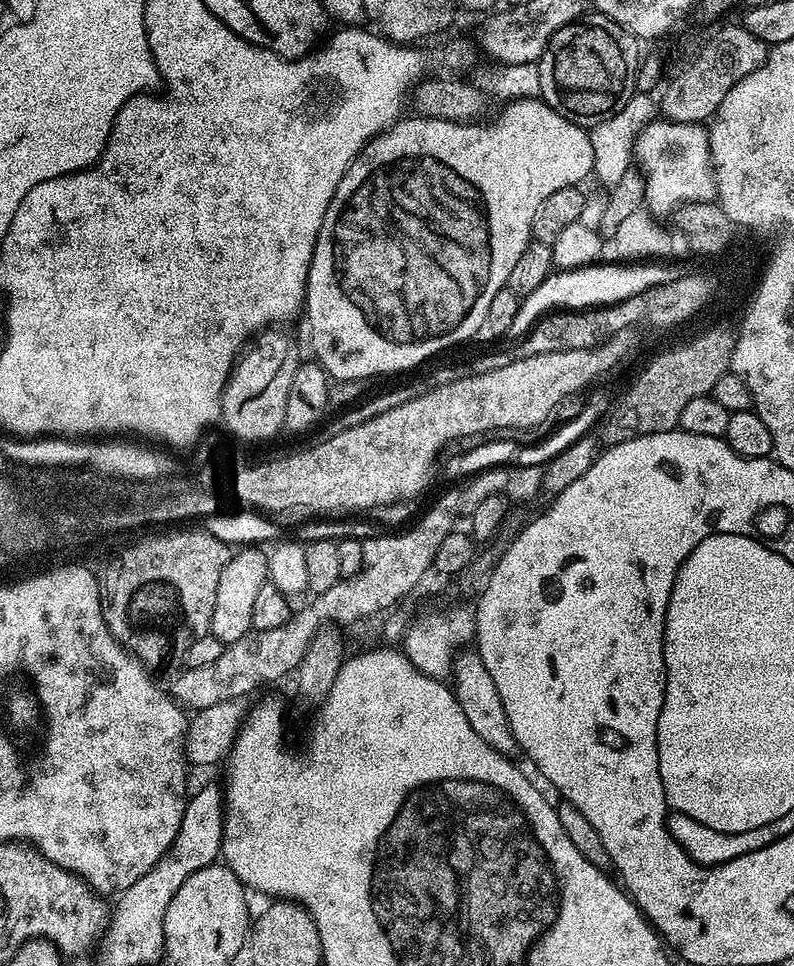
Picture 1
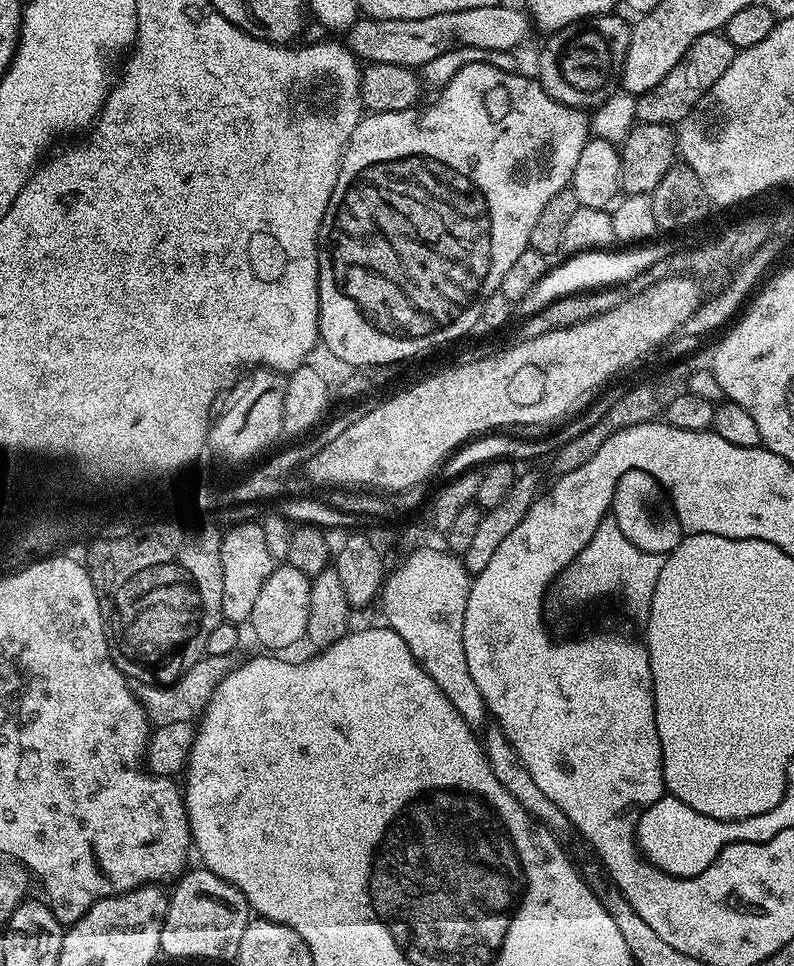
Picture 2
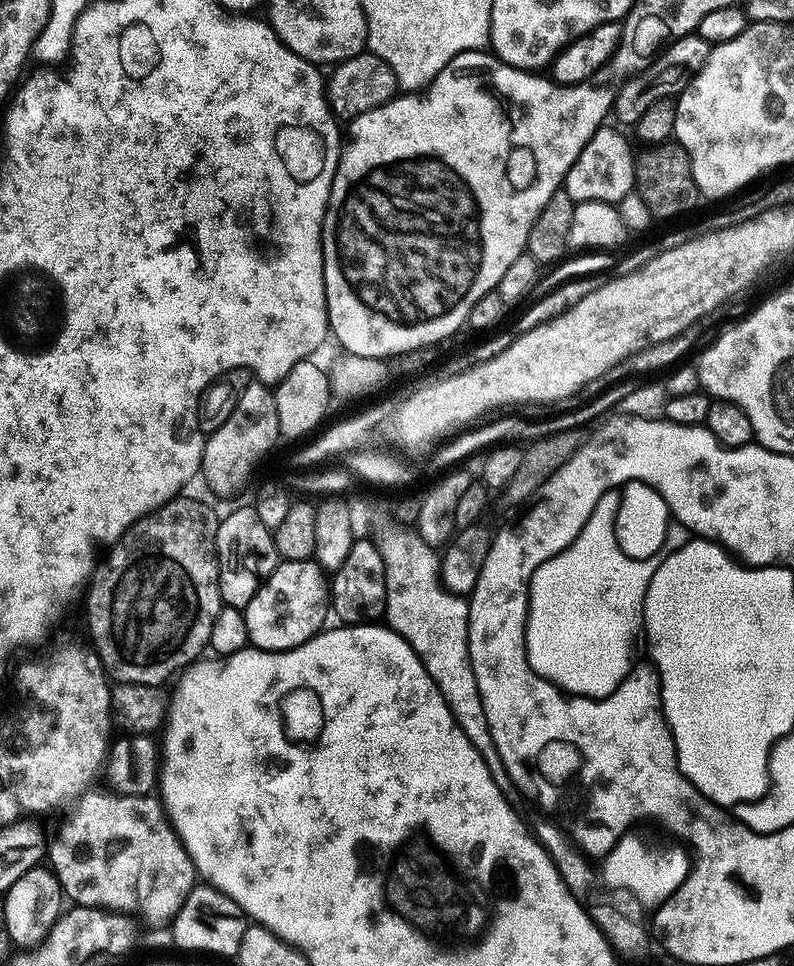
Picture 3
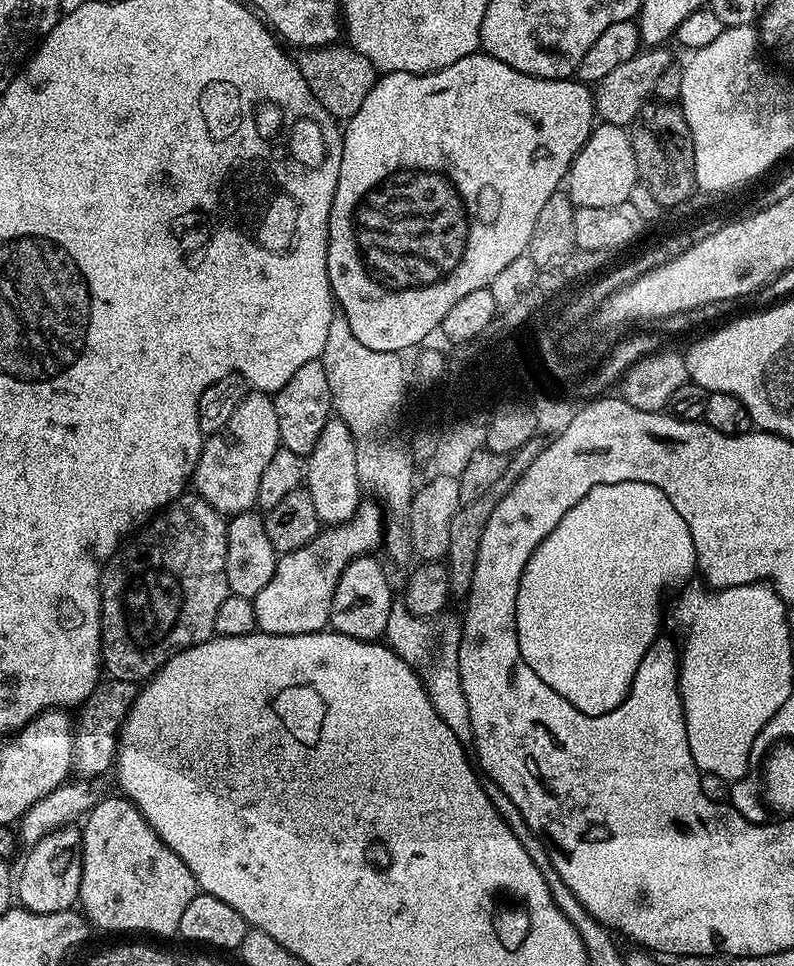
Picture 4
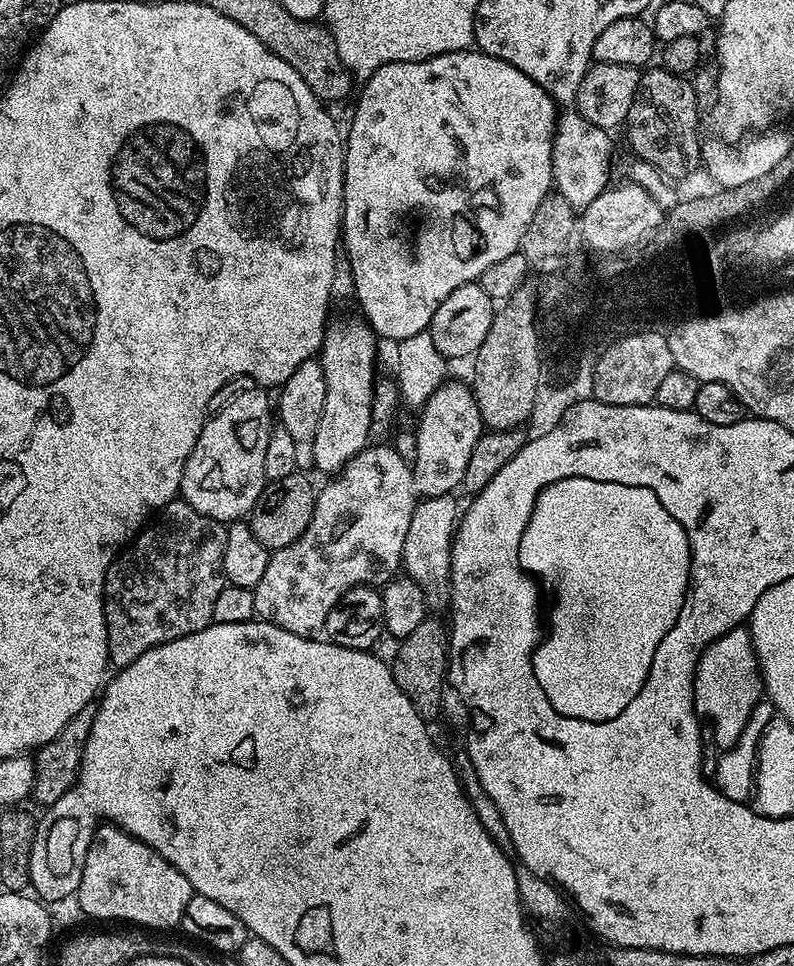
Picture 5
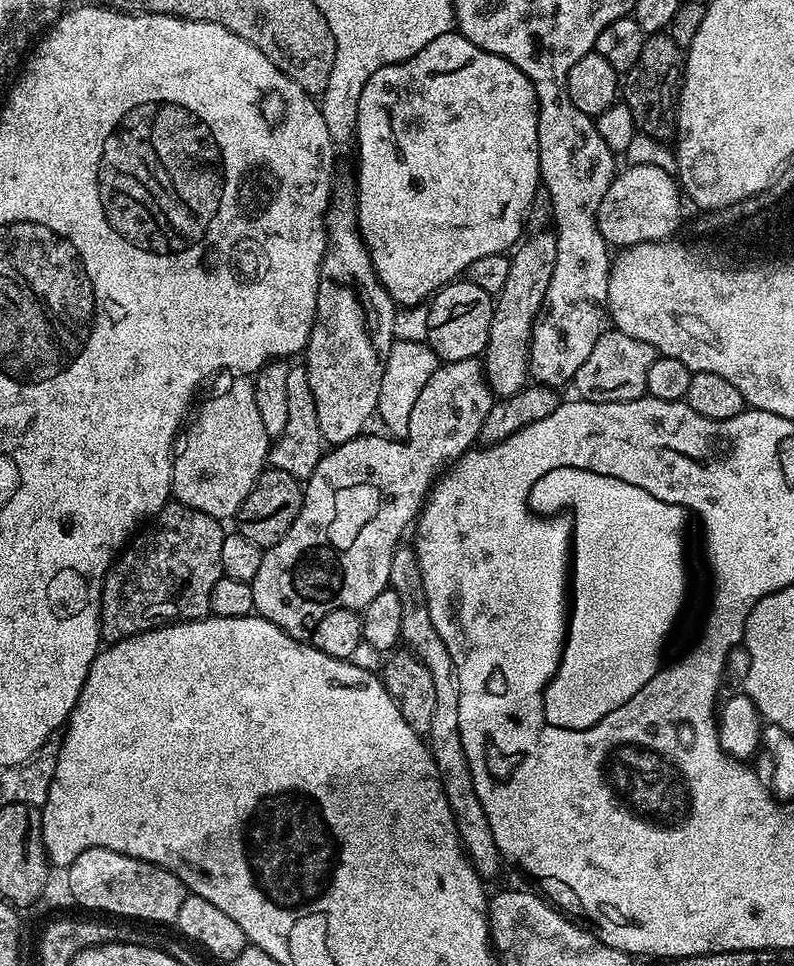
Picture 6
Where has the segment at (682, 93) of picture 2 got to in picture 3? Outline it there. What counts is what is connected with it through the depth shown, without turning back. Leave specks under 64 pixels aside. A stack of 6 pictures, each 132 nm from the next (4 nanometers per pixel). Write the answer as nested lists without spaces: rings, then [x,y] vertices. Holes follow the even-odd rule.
[[[695,34],[673,40],[643,72],[627,77],[621,83],[624,85],[619,85],[616,88],[614,116],[617,116],[622,123],[628,124],[628,126],[635,126],[638,118],[642,118],[642,114],[646,114],[646,109],[649,106],[654,106],[654,102],[675,97],[684,91],[685,86],[692,81],[696,71],[706,62],[709,51],[709,44]]]

